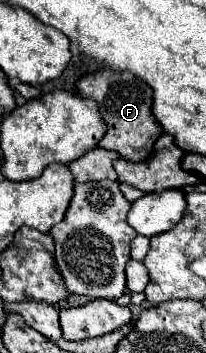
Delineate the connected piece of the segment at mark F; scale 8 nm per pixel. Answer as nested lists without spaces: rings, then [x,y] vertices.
[[[97,70],[77,80],[77,92],[83,98],[91,98],[99,106],[99,114],[107,124],[105,136],[99,140],[99,148],[115,150],[125,160],[139,162],[149,156],[153,144],[163,134],[161,126],[151,114],[151,88],[135,78],[131,72],[113,72],[113,70]]]

